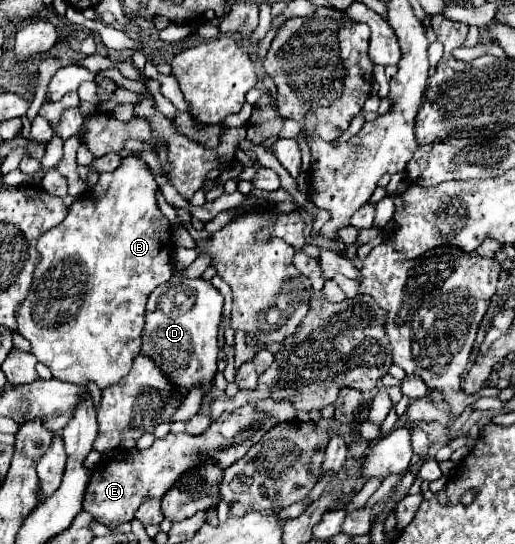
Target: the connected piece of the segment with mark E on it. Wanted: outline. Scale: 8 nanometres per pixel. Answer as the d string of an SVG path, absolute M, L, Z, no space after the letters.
M259 400L255 404L247 404L231 414L221 414L207 432L193 436L193 434L167 434L165 438L159 438L151 444L151 448L141 452L117 452L113 458L101 462L91 472L91 484L87 486L85 498L83 498L83 510L91 512L97 522L101 522L107 528L117 528L119 524L131 522L137 508L145 498L159 498L163 492L171 490L175 486L175 480L183 476L183 472L189 472L191 468L197 468L205 464L207 460L213 464L219 464L219 468L229 468L237 460L241 460L247 450L261 440L275 424L287 422L295 418L295 408L289 402L275 402L275 400Z

